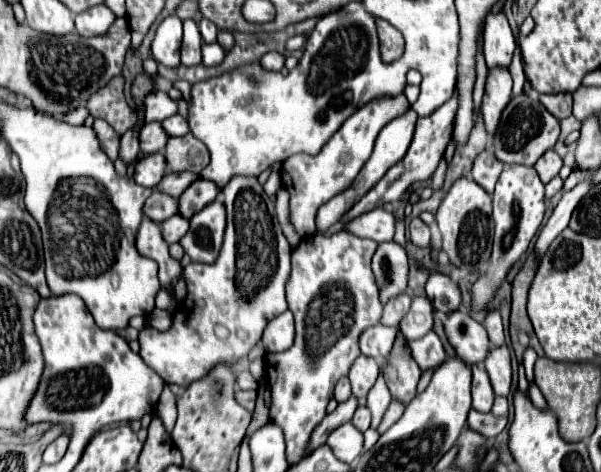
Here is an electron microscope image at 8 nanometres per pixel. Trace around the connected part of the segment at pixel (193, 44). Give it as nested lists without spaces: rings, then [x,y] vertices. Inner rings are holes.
[[[186,19],[184,21],[184,39],[182,39],[182,47],[180,47],[182,65],[200,65],[202,63],[200,47],[202,47],[202,37],[200,37],[198,25],[194,19]]]

